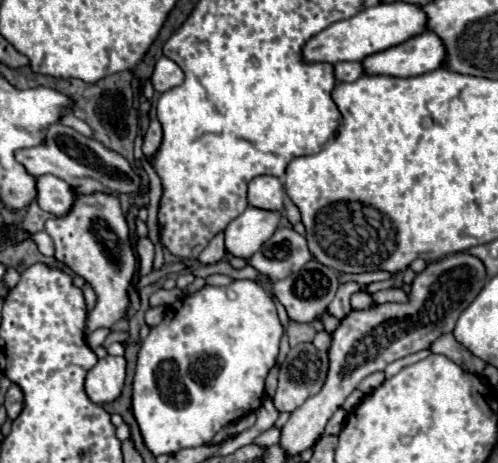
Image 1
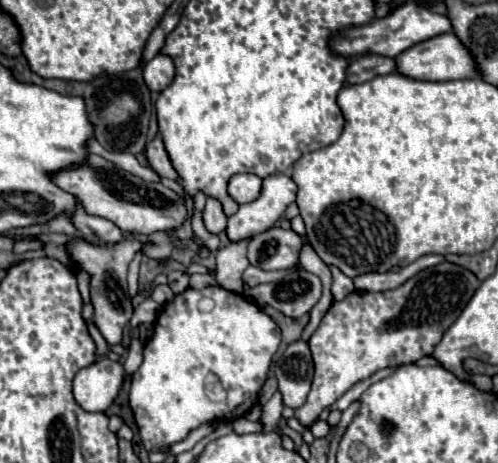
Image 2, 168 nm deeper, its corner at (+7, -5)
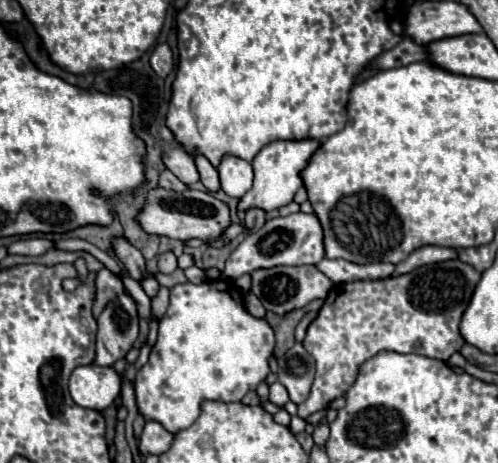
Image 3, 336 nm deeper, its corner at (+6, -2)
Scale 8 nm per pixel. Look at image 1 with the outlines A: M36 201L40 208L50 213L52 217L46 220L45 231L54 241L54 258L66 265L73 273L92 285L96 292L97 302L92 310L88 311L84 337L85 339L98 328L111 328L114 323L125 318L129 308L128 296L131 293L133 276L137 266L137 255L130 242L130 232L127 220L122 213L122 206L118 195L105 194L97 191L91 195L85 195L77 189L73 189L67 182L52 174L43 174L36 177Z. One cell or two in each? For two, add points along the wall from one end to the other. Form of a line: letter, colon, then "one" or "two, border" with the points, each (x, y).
A: two, border (74, 189), (74, 201), (67, 213), (52, 216)

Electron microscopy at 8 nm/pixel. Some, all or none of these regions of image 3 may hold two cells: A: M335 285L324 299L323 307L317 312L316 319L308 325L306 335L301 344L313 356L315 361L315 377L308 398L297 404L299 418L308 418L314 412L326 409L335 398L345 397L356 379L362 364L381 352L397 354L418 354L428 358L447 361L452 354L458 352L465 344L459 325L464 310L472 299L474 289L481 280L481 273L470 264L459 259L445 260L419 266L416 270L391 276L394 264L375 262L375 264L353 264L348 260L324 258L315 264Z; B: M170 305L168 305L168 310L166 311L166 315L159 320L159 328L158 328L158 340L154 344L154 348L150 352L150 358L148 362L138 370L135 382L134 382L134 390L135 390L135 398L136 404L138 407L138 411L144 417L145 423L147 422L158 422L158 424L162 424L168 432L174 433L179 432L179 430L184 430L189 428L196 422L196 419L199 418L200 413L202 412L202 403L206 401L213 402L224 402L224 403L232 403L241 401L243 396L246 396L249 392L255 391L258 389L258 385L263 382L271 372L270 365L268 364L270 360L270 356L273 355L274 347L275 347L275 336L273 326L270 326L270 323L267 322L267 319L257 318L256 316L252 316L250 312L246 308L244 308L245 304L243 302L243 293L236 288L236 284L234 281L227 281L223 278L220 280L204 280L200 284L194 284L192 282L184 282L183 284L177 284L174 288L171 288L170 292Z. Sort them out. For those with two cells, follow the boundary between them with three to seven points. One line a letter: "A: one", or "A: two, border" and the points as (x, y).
A: two, border (390, 276), (362, 280), (335, 284)
B: one

